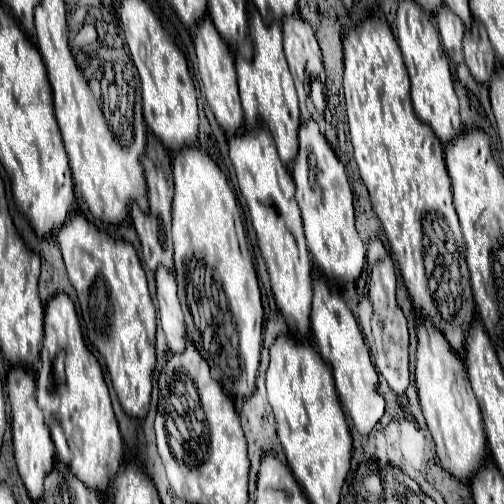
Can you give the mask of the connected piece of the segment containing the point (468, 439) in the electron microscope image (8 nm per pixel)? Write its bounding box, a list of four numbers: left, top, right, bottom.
[415,318,485,480]

